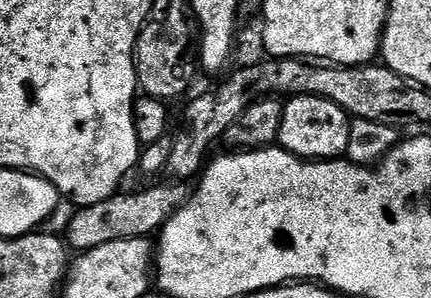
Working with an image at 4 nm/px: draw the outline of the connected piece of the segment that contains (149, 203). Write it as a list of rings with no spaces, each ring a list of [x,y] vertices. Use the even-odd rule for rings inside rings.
[[[170,180],[164,186],[151,186],[148,190],[139,190],[136,194],[120,192],[109,200],[101,200],[101,204],[78,207],[75,215],[67,222],[65,241],[72,251],[82,252],[89,248],[97,248],[100,244],[109,244],[112,240],[129,240],[145,238],[161,230],[189,197],[186,185]]]

